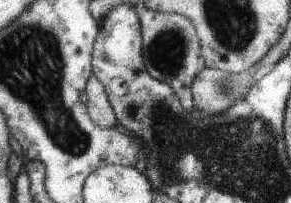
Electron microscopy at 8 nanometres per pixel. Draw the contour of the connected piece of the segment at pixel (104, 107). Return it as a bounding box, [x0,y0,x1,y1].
[85,76,116,129]

